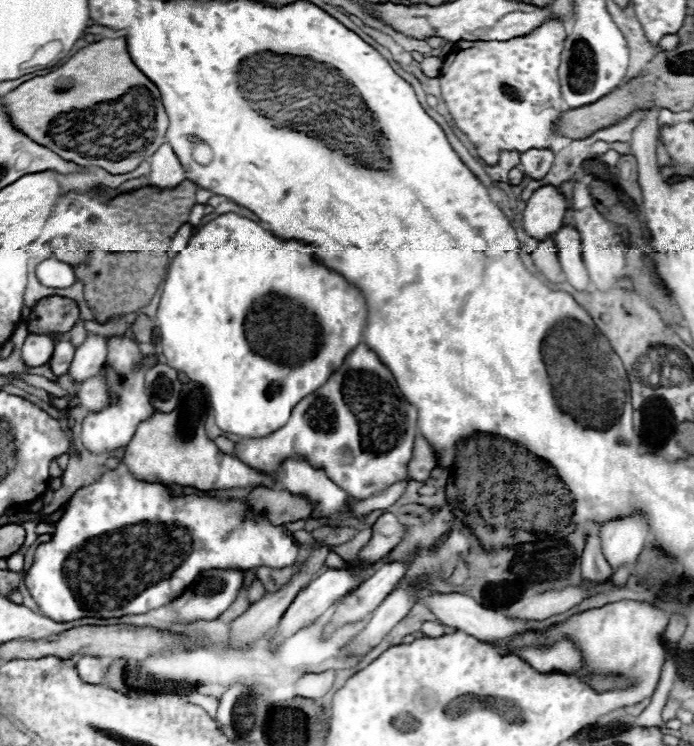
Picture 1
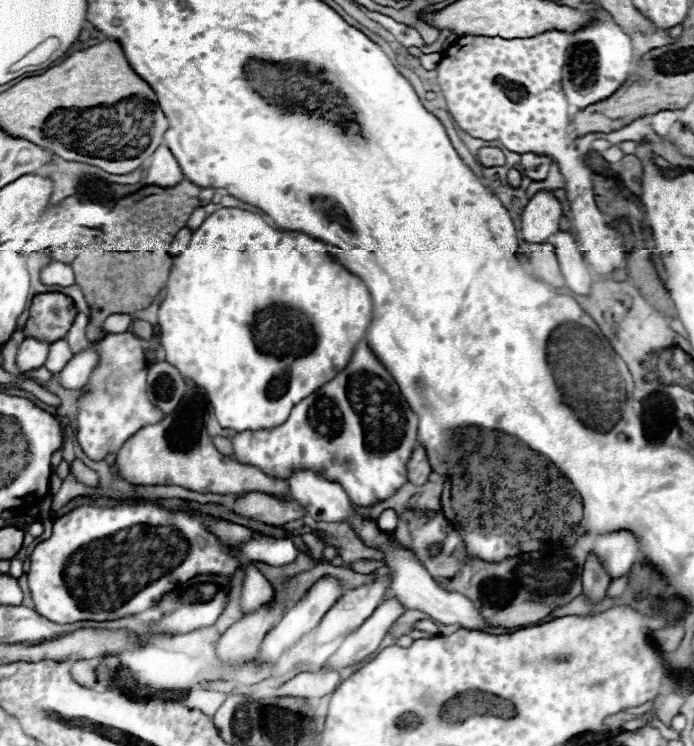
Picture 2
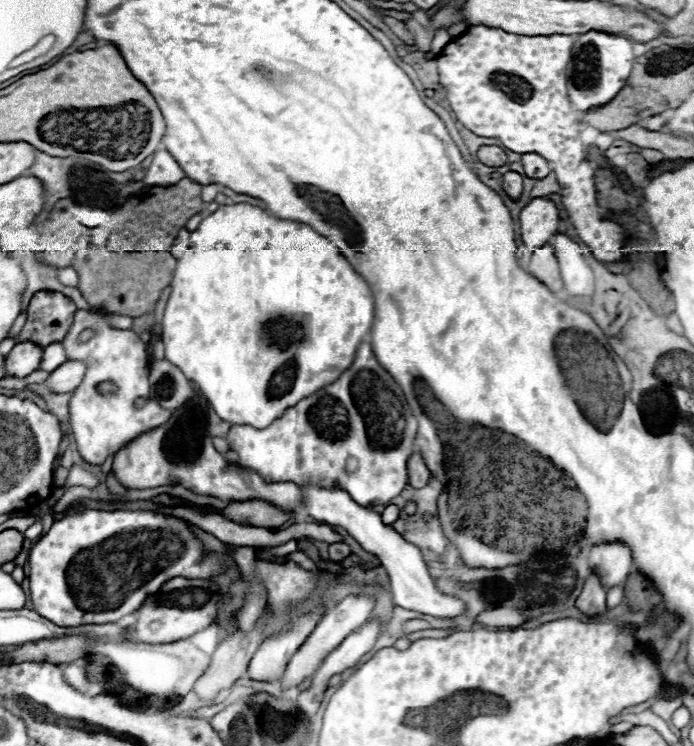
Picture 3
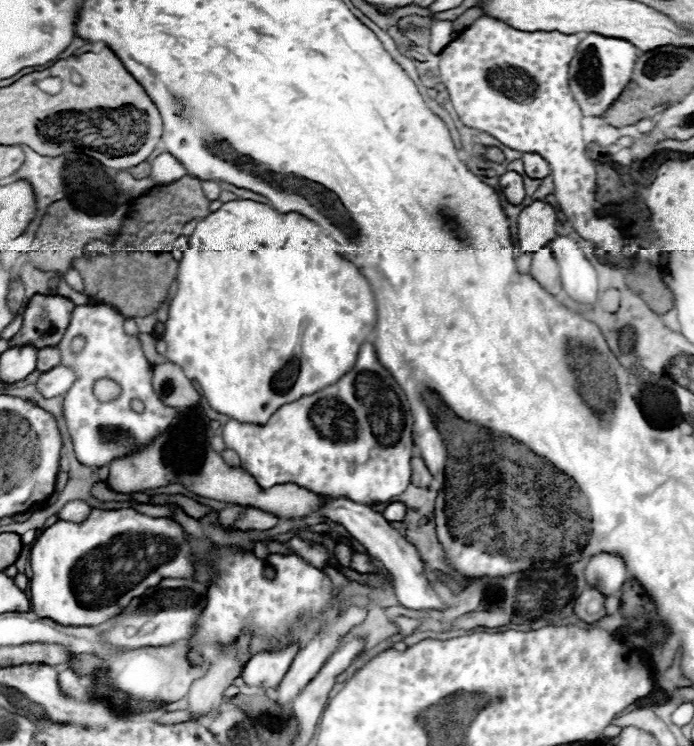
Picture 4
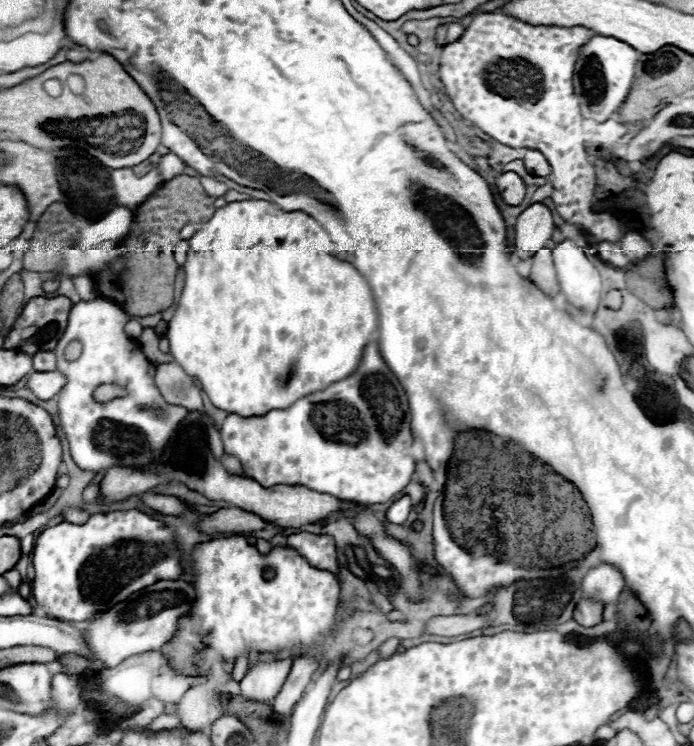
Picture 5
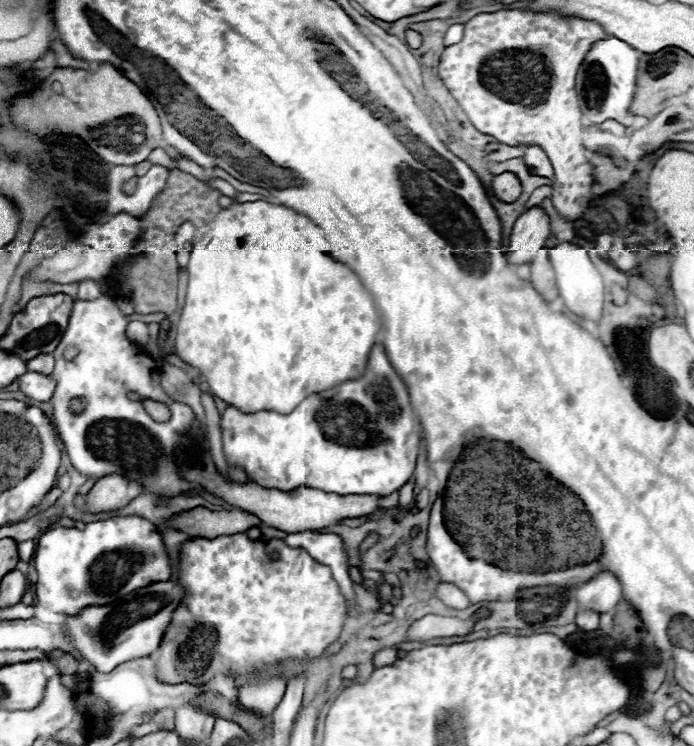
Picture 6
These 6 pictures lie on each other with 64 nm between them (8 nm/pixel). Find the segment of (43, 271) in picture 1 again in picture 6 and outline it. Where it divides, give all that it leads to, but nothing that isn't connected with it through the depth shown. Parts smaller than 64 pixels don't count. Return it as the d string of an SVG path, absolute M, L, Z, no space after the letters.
M86 280L86 282L80 282L80 288L78 288L78 300L96 300L100 298L102 292L100 292L100 286L92 280Z

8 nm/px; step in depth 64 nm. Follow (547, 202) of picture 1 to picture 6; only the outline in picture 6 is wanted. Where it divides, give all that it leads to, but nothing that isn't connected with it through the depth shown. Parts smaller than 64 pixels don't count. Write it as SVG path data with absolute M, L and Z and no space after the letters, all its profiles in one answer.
M538 206L526 210L512 228L506 260L514 266L534 260L538 250L544 248L548 236L550 236L550 220L544 214L544 210Z

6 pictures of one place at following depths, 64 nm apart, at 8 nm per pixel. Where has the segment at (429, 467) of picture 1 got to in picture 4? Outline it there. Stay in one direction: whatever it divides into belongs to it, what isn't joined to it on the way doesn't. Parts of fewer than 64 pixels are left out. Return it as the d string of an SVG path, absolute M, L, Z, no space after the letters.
M412 458L412 478L410 478L410 482L418 488L426 488L426 486L432 484L432 480L434 478L432 478L430 470L426 468L424 460L422 458Z

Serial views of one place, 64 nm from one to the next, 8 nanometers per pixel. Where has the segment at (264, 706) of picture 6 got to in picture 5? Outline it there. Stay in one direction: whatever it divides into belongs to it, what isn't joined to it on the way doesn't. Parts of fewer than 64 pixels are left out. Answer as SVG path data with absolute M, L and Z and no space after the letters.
M280 660L280 662L258 662L252 666L246 676L240 682L240 694L246 700L254 702L264 702L270 704L282 690L286 676L290 672L290 660Z

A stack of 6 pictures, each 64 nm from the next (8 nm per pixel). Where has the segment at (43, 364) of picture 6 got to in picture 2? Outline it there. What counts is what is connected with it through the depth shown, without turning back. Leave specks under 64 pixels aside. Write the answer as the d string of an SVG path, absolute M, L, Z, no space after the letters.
M64 340L52 342L50 350L48 350L48 358L44 362L44 368L48 368L52 374L60 372L62 366L66 366L66 362L72 358L72 352L68 348L68 344Z

